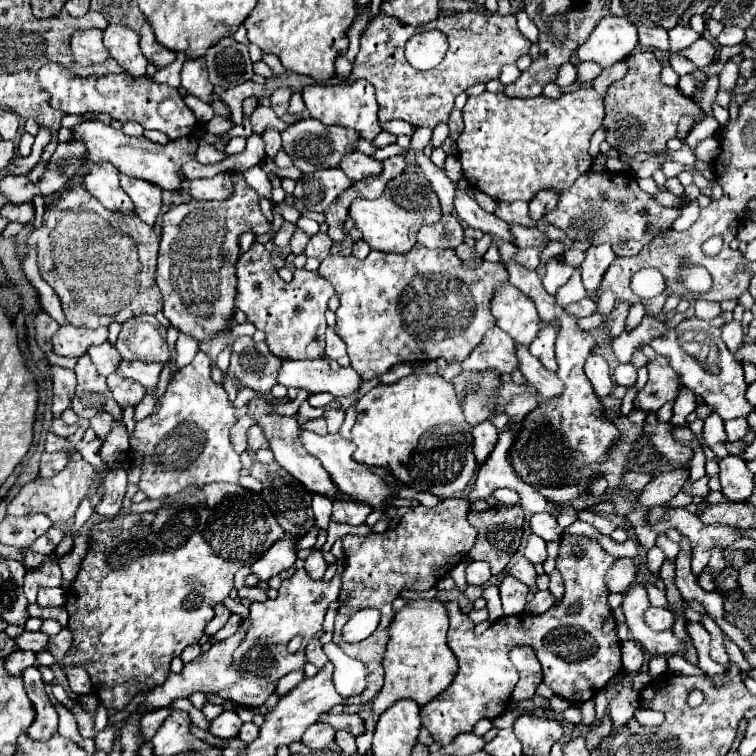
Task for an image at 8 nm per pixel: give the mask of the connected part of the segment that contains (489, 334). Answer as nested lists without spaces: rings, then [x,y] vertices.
[[[492,327],[486,331],[486,335],[482,337],[482,343],[476,345],[470,355],[462,361],[462,369],[476,369],[476,371],[484,371],[484,369],[496,369],[496,371],[504,371],[510,373],[518,367],[516,355],[514,355],[514,341],[510,339],[510,335],[506,335],[502,329]]]

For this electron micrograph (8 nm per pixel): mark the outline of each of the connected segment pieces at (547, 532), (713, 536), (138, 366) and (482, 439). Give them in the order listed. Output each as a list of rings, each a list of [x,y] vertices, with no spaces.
[[[534,513],[528,523],[530,523],[532,533],[542,537],[544,541],[558,541],[562,537],[562,531],[564,531],[556,523],[556,517],[550,513]]]
[[[638,499],[632,501],[632,509],[626,513],[626,519],[632,523],[634,531],[636,531],[636,537],[638,537],[638,543],[646,549],[650,549],[656,541],[658,535],[670,531],[670,529],[676,529],[682,536],[687,537],[692,545],[692,559],[691,570],[697,577],[701,570],[706,568],[711,552],[714,547],[720,547],[720,549],[726,549],[730,545],[734,545],[736,541],[740,541],[740,529],[736,527],[728,527],[728,525],[704,525],[700,521],[700,517],[696,513],[690,513],[688,509],[684,507],[668,507],[668,505],[658,505],[658,507],[644,507]]]
[[[134,359],[134,363],[120,361],[116,373],[122,375],[122,377],[126,377],[126,379],[132,379],[132,381],[144,385],[144,387],[156,387],[158,375],[160,375],[162,367],[164,365],[160,365],[160,363],[138,363]]]
[[[484,421],[484,423],[478,423],[472,429],[472,437],[474,437],[474,455],[476,455],[476,461],[484,463],[486,457],[492,453],[496,441],[498,441],[498,429],[492,423]]]

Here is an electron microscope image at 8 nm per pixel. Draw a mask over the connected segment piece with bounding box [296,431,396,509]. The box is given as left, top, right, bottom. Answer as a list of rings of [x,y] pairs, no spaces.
[[[302,431],[302,433],[296,437],[296,441],[298,441],[312,457],[316,457],[316,459],[324,465],[324,469],[330,473],[332,481],[334,481],[344,493],[352,495],[354,499],[358,499],[358,501],[362,501],[362,503],[368,503],[368,505],[374,507],[374,509],[382,509],[382,507],[386,505],[386,501],[392,497],[392,495],[390,495],[390,489],[386,487],[386,483],[396,483],[396,479],[390,477],[386,471],[378,471],[376,467],[366,467],[366,465],[356,463],[356,461],[352,459],[354,445],[352,445],[350,441],[346,441],[346,439],[342,439],[338,433],[334,433],[334,435],[328,433],[328,435],[322,437],[322,435],[314,433],[314,431]]]

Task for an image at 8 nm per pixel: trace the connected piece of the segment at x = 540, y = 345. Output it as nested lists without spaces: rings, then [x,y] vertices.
[[[540,321],[540,333],[536,335],[536,339],[530,345],[530,353],[540,359],[540,363],[550,369],[556,371],[556,357],[554,357],[554,343],[556,343],[556,335],[558,335],[558,323],[556,321]]]

